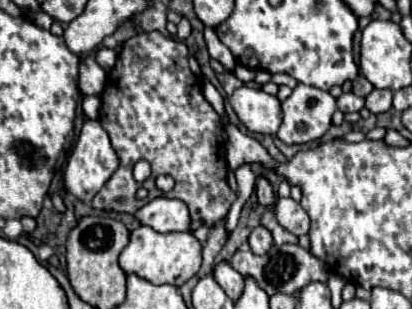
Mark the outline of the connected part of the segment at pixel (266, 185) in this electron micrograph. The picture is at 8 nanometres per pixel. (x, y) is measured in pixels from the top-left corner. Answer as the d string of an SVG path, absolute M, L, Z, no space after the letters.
M256 176L256 196L258 196L260 204L270 206L270 208L274 206L274 190L266 176Z

